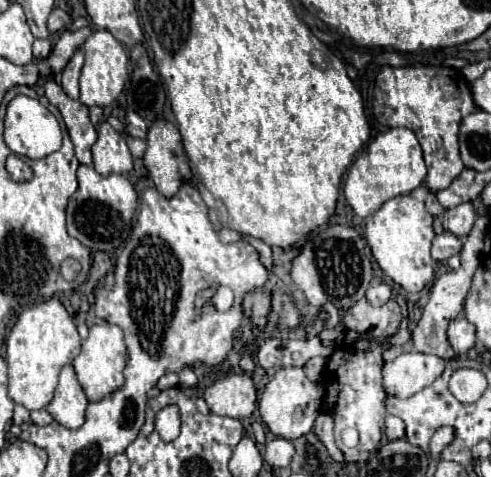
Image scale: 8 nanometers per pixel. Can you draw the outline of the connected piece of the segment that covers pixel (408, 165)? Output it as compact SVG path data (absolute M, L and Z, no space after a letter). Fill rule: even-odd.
M391 128L387 132L381 132L375 140L371 140L361 156L351 164L347 172L347 182L343 186L345 198L353 212L361 218L371 216L381 208L387 200L403 194L411 194L415 188L423 184L427 178L427 166L423 160L423 150L415 134L407 128Z

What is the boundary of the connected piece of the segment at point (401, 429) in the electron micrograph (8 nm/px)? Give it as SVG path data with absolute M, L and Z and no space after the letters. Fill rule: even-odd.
M387 416L385 418L385 436L389 440L403 438L405 436L405 424L403 424L403 420L397 418L397 416Z

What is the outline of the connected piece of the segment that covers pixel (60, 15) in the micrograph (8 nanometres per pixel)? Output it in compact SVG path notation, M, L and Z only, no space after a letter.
M55 8L49 16L49 32L59 32L59 30L65 30L67 26L71 24L71 18L65 10L61 8Z

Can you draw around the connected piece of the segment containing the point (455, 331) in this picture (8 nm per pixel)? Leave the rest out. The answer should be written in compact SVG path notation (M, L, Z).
M455 318L455 320L451 320L449 330L447 330L447 336L449 336L451 348L453 348L459 356L467 354L467 350L475 346L475 328L473 328L473 324L469 324L465 318Z

